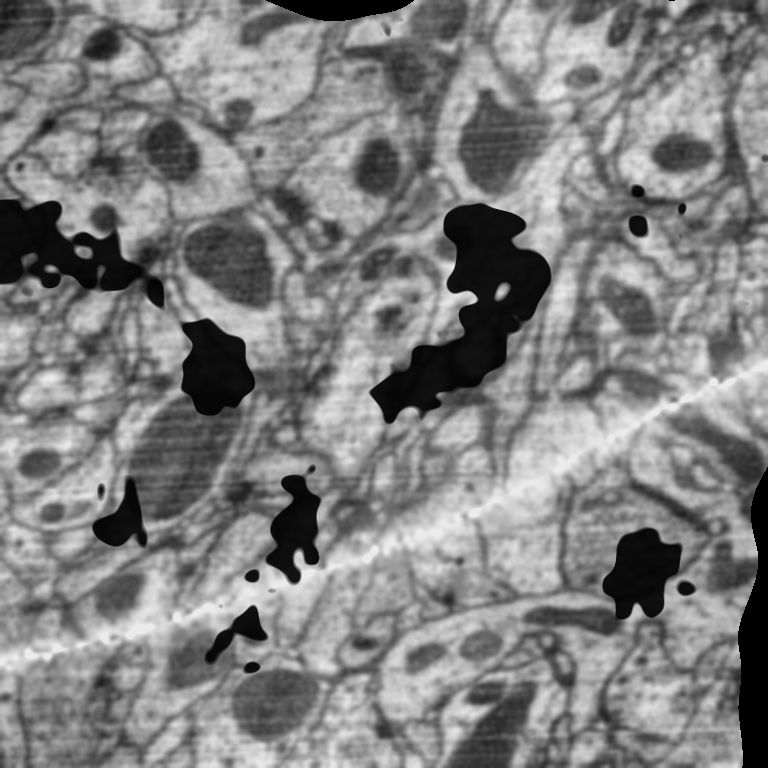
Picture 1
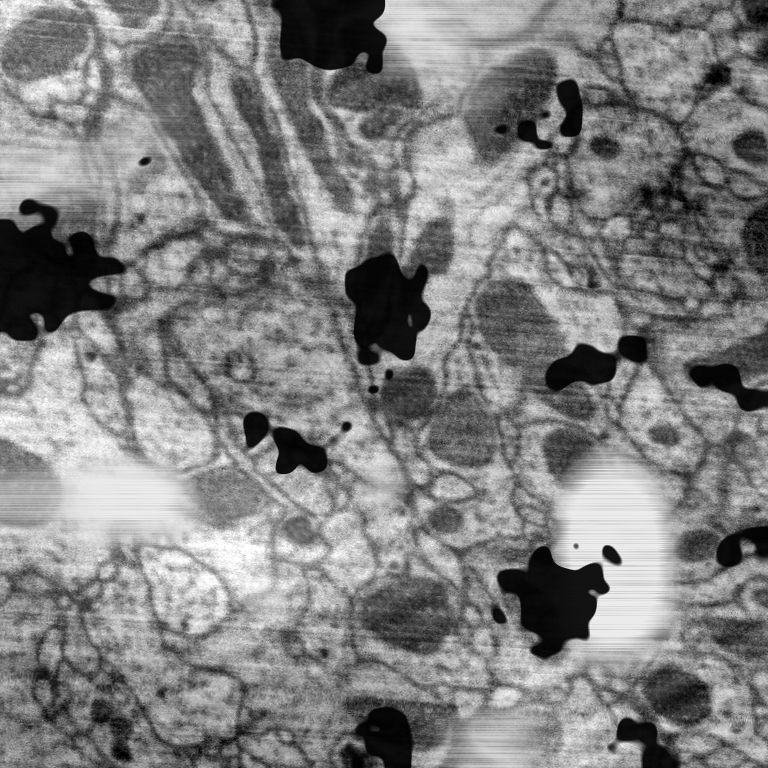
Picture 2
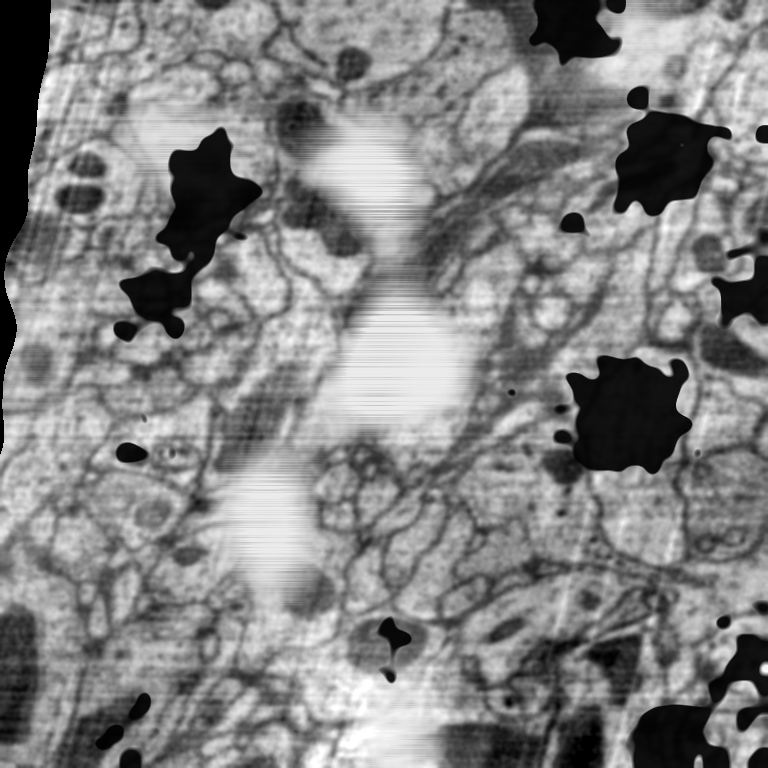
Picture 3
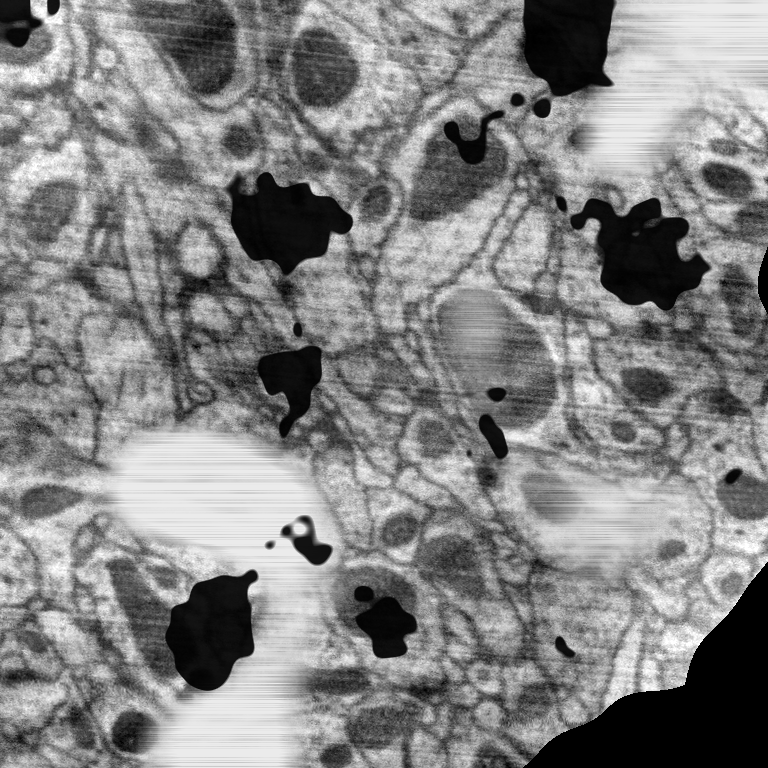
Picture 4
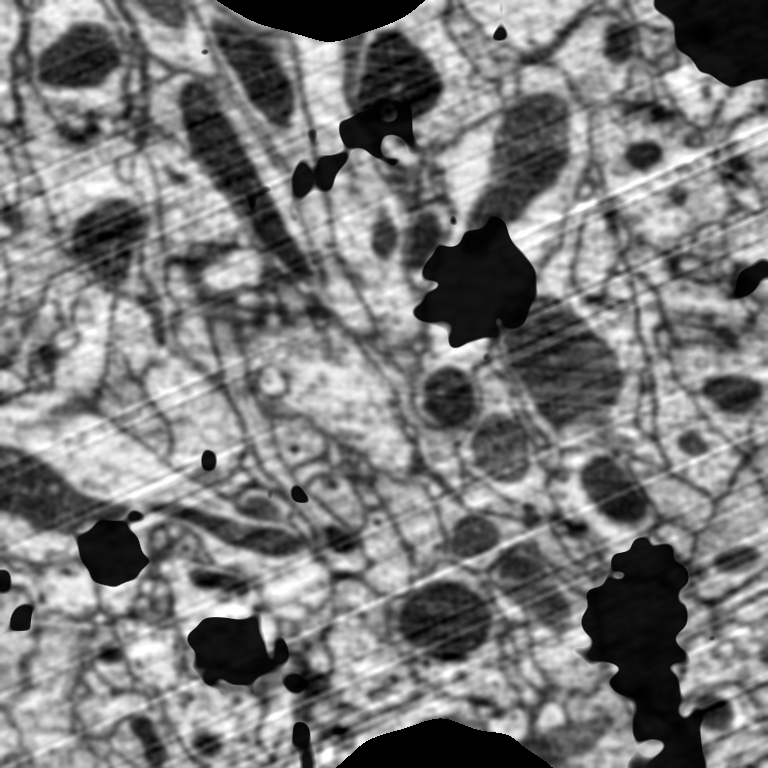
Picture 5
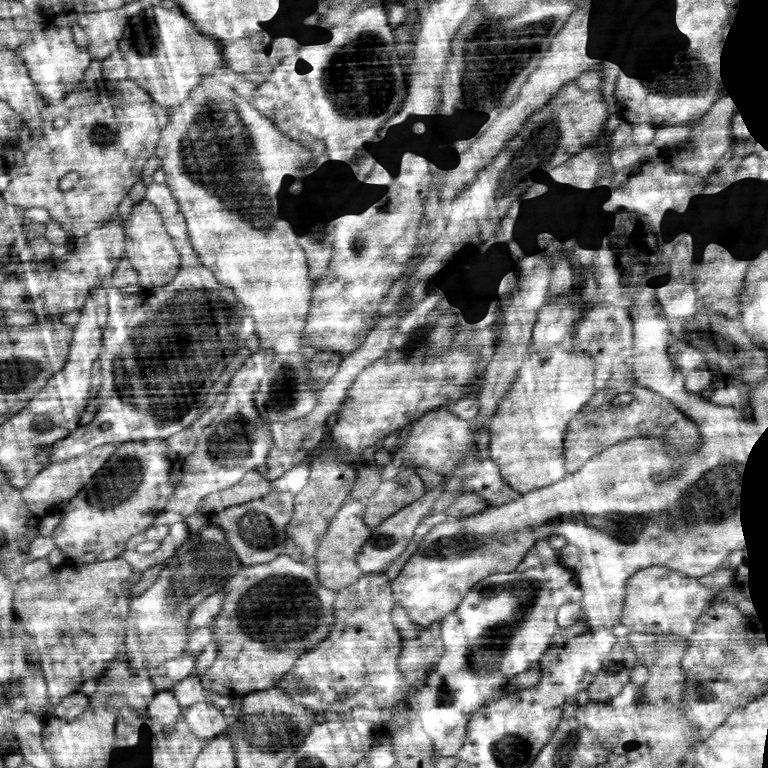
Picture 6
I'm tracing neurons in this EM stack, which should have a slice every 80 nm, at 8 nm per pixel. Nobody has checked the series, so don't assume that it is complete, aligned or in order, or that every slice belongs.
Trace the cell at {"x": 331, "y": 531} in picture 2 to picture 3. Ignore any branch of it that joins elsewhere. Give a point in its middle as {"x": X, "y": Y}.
{"x": 417, "y": 600}

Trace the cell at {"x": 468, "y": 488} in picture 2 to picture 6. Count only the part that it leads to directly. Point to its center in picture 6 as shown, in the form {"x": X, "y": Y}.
{"x": 252, "y": 485}

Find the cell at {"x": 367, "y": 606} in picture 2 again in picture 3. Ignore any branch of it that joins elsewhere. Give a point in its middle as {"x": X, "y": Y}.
{"x": 375, "y": 656}

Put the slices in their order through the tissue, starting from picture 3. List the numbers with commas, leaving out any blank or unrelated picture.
3, 1, 4, 6, 5, 2

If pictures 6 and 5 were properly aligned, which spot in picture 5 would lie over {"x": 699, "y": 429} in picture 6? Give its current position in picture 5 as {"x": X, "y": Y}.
{"x": 37, "y": 414}

